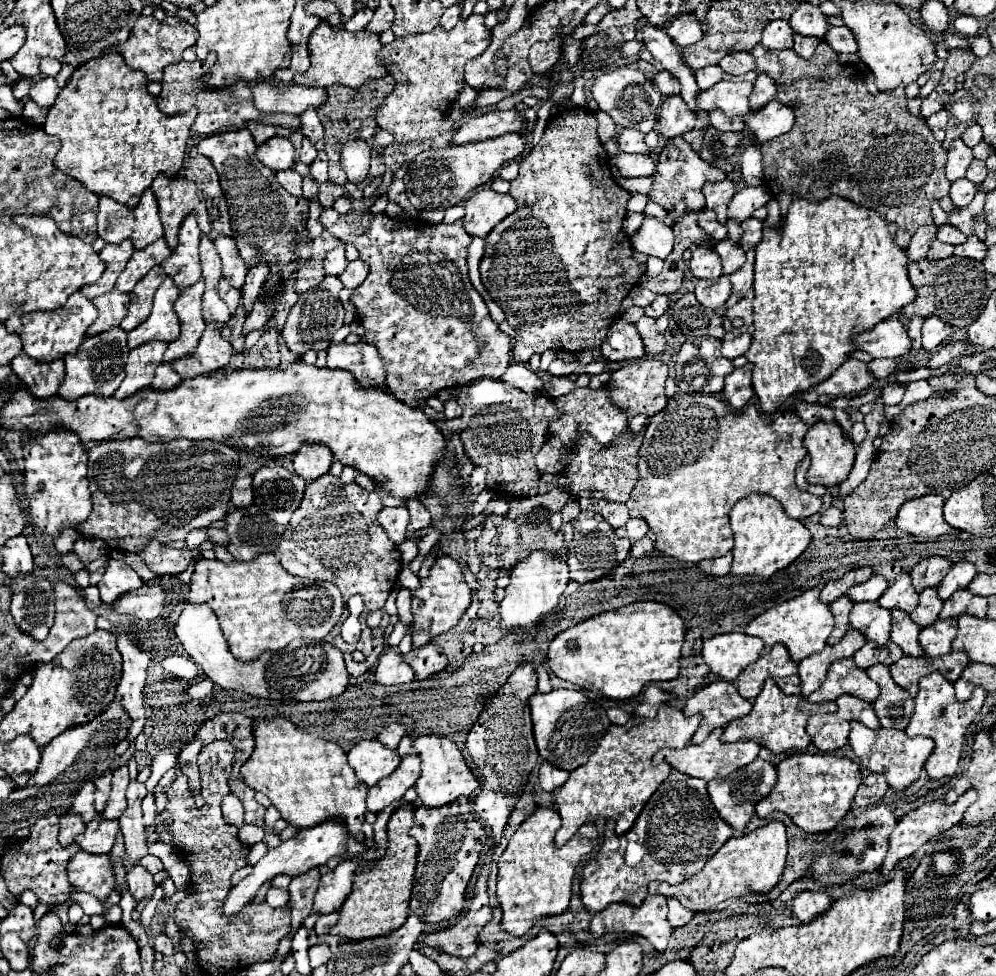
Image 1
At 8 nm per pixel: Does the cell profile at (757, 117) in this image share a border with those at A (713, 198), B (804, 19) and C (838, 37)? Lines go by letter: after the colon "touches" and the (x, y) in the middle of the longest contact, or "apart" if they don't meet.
A: apart
B: apart
C: apart

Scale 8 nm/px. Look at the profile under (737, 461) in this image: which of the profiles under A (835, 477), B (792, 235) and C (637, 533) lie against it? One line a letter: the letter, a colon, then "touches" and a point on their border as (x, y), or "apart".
A: touches (803, 440)
B: touches (768, 412)
C: touches (643, 519)

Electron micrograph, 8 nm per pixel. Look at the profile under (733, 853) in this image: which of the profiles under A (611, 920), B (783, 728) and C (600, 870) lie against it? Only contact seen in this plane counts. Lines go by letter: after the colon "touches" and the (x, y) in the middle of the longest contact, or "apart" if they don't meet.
A: touches (656, 893)
B: apart
C: touches (689, 876)

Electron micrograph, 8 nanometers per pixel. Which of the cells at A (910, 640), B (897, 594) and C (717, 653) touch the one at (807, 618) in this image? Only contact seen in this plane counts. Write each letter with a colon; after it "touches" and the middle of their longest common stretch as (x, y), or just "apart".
A: apart
B: apart
C: touches (754, 635)

